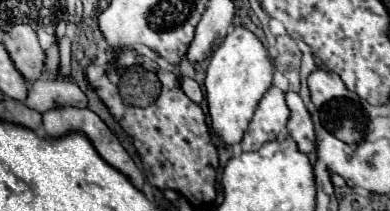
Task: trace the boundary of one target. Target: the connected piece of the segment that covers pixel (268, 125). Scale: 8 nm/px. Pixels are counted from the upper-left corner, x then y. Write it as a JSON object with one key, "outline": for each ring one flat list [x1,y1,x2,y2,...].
{"outline":[[271,87,259,101,259,107,245,131,245,137,241,141,243,151,257,151,263,143,279,139,283,135,287,119,289,109,285,105,285,95,281,89]]}

